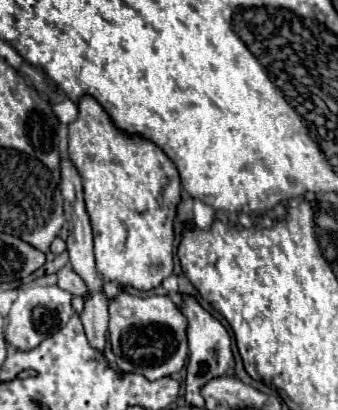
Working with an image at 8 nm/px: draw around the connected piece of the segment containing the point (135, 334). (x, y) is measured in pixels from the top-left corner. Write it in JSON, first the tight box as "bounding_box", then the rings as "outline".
{"bounding_box":[108,291,188,381],"outline":[[[118,291],[116,297],[108,299],[110,311],[110,347],[116,355],[116,363],[126,373],[138,373],[150,381],[170,377],[182,371],[188,357],[186,341],[186,317],[178,307],[160,295],[138,297],[126,291]]]}

